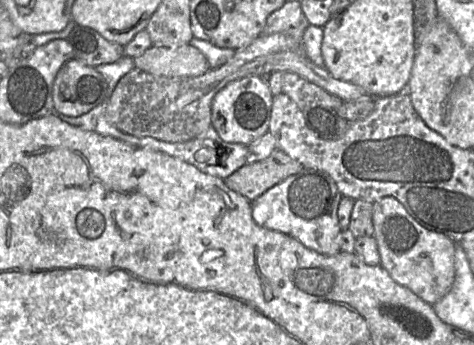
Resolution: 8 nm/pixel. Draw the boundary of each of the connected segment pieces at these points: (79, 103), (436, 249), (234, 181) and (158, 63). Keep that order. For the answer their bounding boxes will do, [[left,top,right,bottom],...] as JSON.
[[53,59,110,117],[373,196,457,305],[224,150,303,202],[133,44,210,77]]

